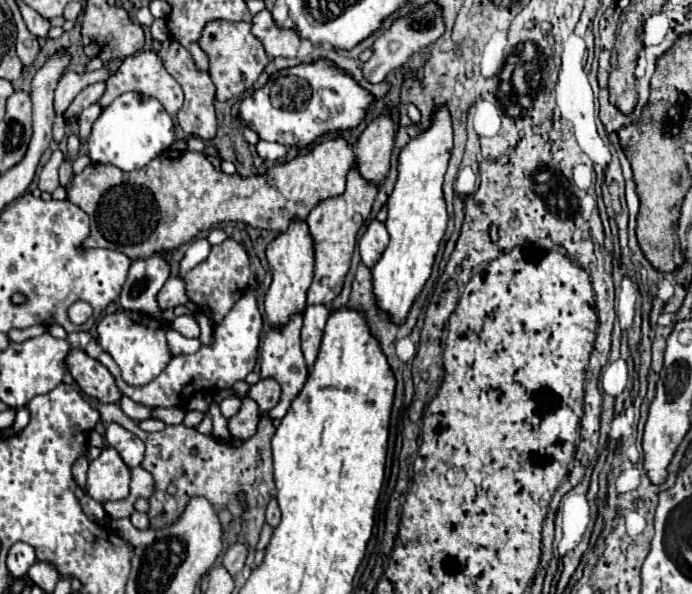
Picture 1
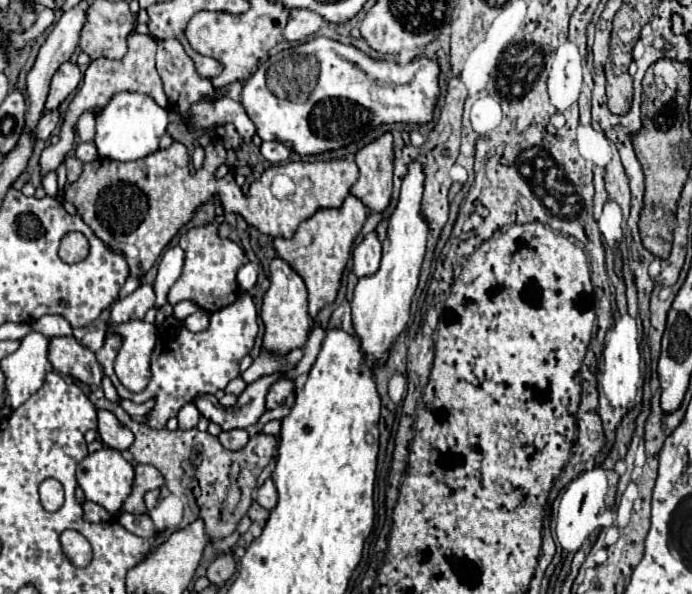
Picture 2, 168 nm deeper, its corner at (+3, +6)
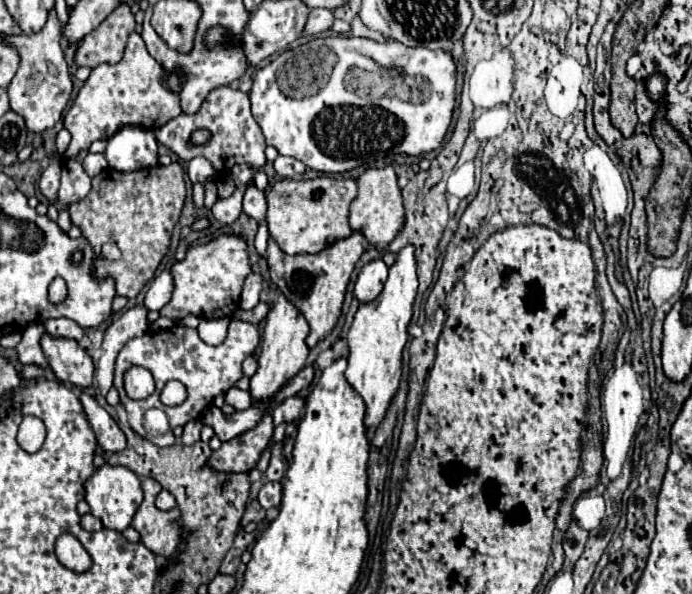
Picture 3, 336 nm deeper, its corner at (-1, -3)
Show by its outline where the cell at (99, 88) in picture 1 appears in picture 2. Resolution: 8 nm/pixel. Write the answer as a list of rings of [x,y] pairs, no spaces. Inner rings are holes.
[[[47,110],[47,112],[43,114],[43,118],[41,118],[39,126],[37,126],[37,138],[47,140],[47,138],[51,136],[51,132],[57,128],[59,120],[61,120],[61,116],[59,116],[59,112],[57,112],[57,110]]]

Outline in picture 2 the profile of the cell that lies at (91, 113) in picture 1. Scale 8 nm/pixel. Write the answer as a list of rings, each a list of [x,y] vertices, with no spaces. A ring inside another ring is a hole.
[[[85,112],[81,114],[79,122],[77,122],[77,134],[83,142],[91,142],[95,136],[95,114],[93,112]]]

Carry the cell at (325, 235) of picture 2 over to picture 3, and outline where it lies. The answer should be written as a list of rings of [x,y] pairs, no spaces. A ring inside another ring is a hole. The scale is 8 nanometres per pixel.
[[[353,233],[351,237],[333,243],[331,247],[323,249],[317,255],[293,255],[293,257],[285,257],[285,253],[279,249],[279,245],[269,237],[269,261],[271,269],[269,269],[269,277],[271,283],[275,283],[279,287],[279,291],[299,309],[299,313],[307,319],[309,323],[309,337],[305,339],[305,343],[313,349],[319,341],[323,341],[333,327],[337,325],[339,317],[341,317],[341,305],[345,299],[345,289],[347,283],[351,279],[351,273],[359,261],[359,257],[363,255],[367,243],[365,237],[361,233]]]

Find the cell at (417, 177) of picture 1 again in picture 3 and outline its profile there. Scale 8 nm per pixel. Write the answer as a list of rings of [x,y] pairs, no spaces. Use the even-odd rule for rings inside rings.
[[[407,245],[395,265],[389,269],[389,277],[385,281],[385,287],[381,295],[371,301],[363,303],[353,319],[353,325],[347,333],[347,345],[349,345],[349,357],[347,357],[347,371],[345,379],[355,389],[355,393],[361,395],[365,401],[365,423],[367,423],[367,437],[373,437],[375,429],[385,417],[385,411],[389,409],[393,397],[399,389],[401,379],[401,353],[407,343],[407,325],[411,321],[411,309],[417,295],[417,263],[413,255],[413,245]]]

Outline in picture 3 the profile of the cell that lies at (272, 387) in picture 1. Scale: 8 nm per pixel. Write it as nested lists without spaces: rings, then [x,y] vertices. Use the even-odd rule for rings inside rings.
[[[295,395],[295,397],[289,397],[289,399],[285,399],[285,401],[281,401],[281,403],[273,409],[273,413],[271,413],[275,425],[297,421],[299,415],[301,415],[303,405],[305,405],[305,401],[303,401],[301,397],[297,397],[297,395]]]

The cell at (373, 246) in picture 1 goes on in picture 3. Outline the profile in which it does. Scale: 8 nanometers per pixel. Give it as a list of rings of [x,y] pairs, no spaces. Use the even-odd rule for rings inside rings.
[[[381,259],[367,263],[355,283],[355,297],[359,303],[369,303],[379,297],[383,283],[387,279],[387,265]]]

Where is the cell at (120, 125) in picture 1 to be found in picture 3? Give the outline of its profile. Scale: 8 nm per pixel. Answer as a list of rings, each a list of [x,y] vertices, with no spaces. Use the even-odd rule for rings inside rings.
[[[123,127],[107,139],[105,157],[111,169],[139,171],[157,165],[157,141],[153,131],[143,127]]]

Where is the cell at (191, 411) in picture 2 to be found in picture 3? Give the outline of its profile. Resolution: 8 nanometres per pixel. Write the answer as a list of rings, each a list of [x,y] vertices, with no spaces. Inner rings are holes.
[[[189,421],[189,423],[183,427],[183,435],[181,435],[183,445],[193,445],[193,443],[197,443],[197,441],[199,441],[199,433],[201,433],[201,427],[203,427],[201,421]]]

